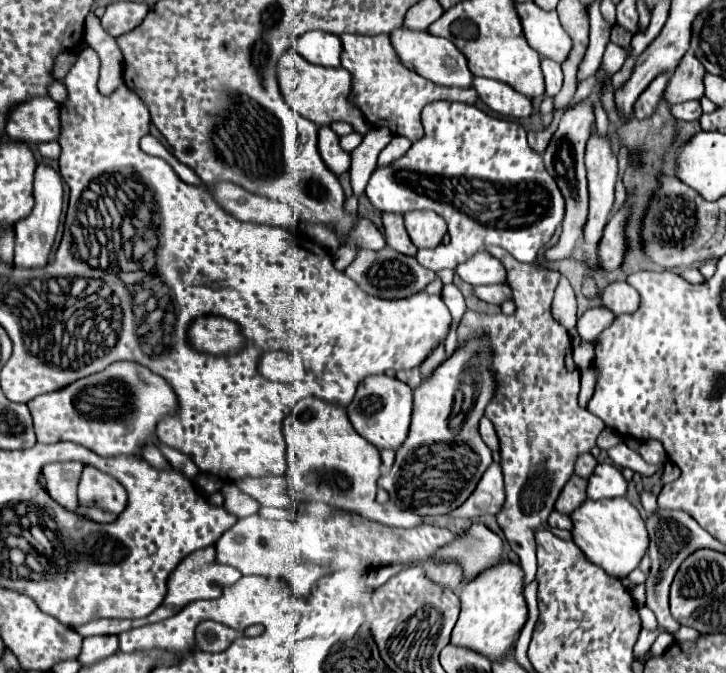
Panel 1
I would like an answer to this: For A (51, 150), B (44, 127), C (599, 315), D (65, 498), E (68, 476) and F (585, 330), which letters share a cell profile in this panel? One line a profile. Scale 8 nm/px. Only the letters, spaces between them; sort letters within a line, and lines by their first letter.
A
B
C F
D E

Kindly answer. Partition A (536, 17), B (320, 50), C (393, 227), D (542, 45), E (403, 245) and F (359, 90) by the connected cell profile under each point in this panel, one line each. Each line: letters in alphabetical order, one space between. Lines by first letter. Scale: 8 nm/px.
A D
B
C E
F

